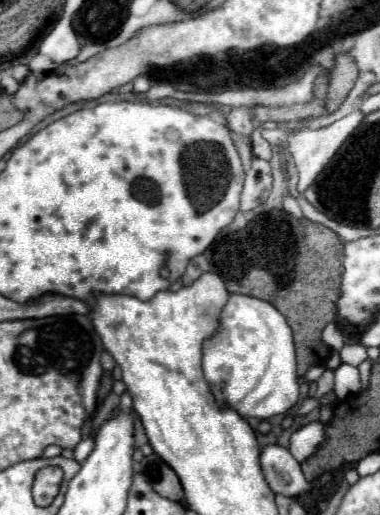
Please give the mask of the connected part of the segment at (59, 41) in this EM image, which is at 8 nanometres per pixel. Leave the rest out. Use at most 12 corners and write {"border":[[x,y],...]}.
{"border":[[61,17],[39,45],[43,55],[65,63],[81,45],[69,17]]}

